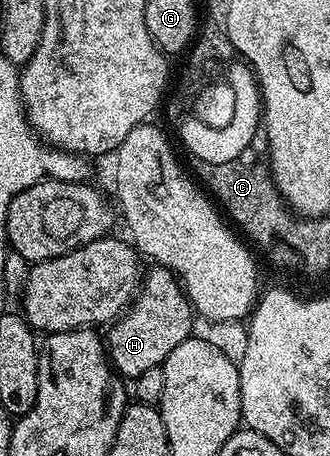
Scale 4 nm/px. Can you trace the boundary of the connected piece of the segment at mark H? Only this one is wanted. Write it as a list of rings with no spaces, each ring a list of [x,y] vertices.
[[[154,266],[143,275],[138,295],[134,298],[134,303],[127,307],[126,311],[113,321],[109,329],[110,340],[108,336],[108,355],[110,357],[110,366],[117,375],[123,378],[133,378],[144,374],[144,370],[161,368],[162,363],[180,346],[180,342],[191,339],[192,330],[196,319],[196,313],[190,306],[190,299],[182,289],[182,284],[174,273],[161,266]]]

